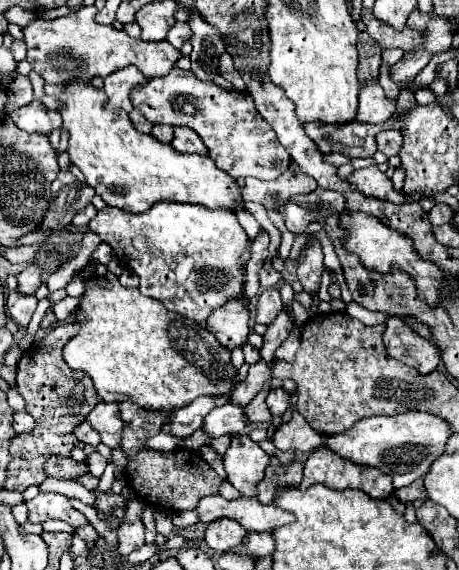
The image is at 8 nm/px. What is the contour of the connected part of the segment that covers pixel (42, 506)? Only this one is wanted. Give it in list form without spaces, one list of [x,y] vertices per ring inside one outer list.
[[[40,492],[36,498],[28,500],[28,522],[44,522],[48,518],[58,518],[78,528],[88,523],[82,512],[78,512],[70,500],[62,494]]]

